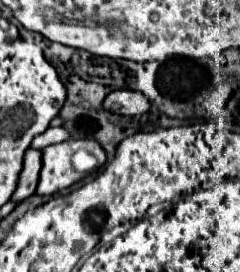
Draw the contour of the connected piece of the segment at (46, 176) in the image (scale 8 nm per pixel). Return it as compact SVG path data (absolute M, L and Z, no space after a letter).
M65 141L57 145L49 145L43 149L43 169L41 169L41 179L37 187L37 195L51 197L63 189L69 189L73 183L81 181L85 173L79 173L71 165L71 155L79 149L87 149L99 159L99 165L107 161L105 149L97 145L97 141Z

